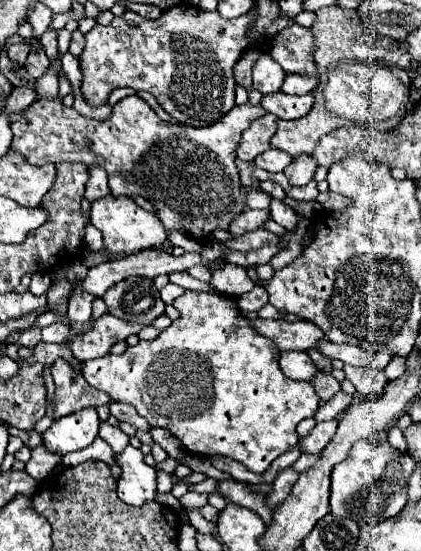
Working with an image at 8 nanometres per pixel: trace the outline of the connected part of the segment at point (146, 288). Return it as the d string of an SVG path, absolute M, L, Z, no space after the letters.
M130 278L114 284L102 300L108 306L108 312L126 322L152 322L164 314L164 302L160 290L154 286L154 280Z

